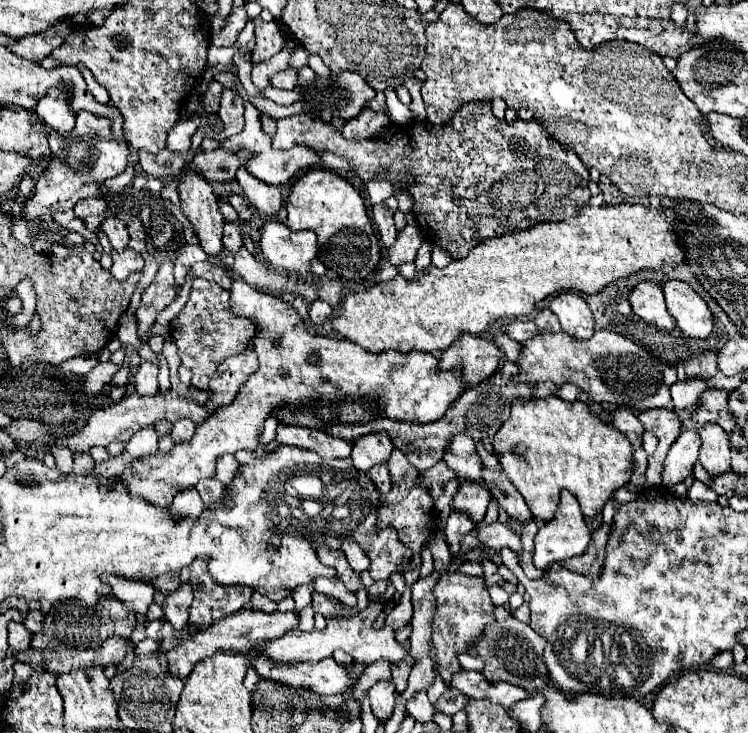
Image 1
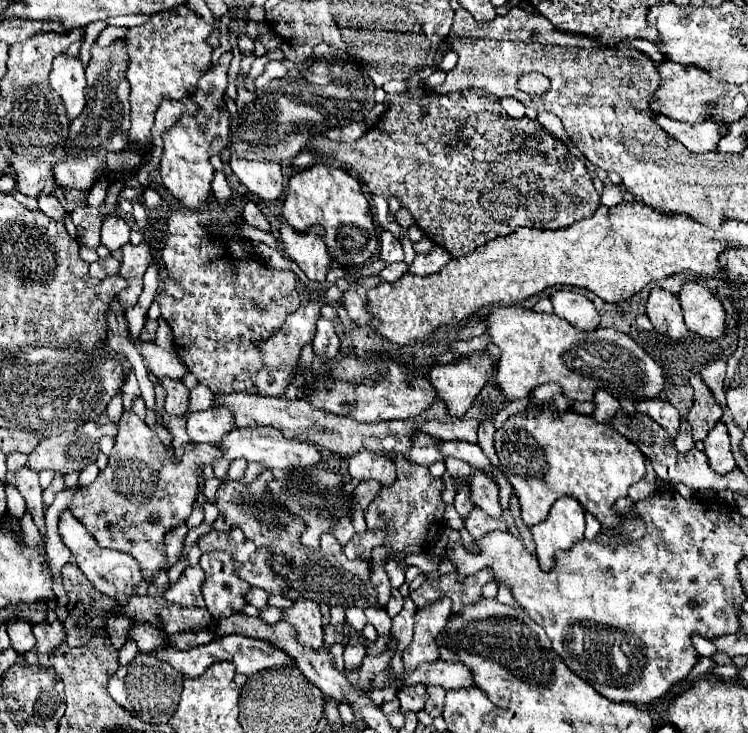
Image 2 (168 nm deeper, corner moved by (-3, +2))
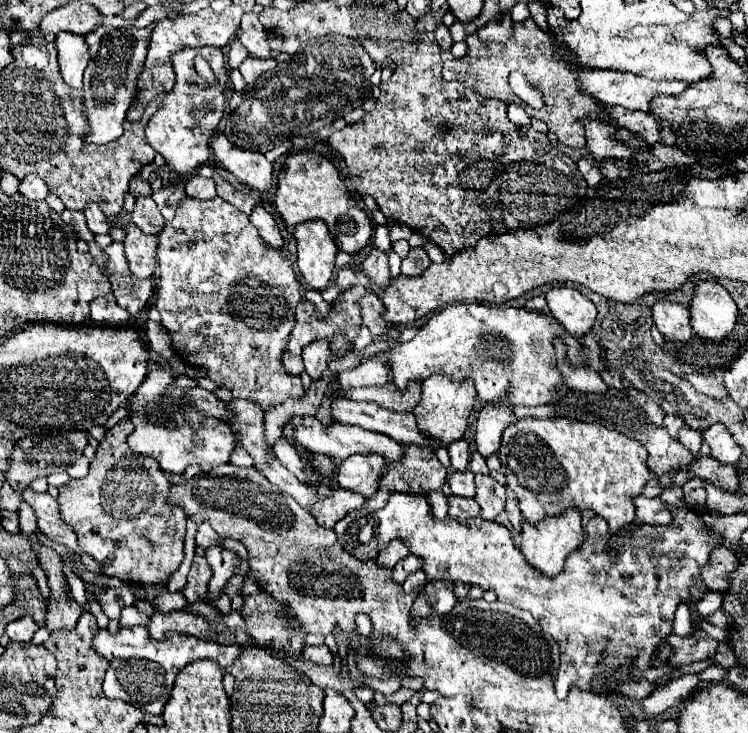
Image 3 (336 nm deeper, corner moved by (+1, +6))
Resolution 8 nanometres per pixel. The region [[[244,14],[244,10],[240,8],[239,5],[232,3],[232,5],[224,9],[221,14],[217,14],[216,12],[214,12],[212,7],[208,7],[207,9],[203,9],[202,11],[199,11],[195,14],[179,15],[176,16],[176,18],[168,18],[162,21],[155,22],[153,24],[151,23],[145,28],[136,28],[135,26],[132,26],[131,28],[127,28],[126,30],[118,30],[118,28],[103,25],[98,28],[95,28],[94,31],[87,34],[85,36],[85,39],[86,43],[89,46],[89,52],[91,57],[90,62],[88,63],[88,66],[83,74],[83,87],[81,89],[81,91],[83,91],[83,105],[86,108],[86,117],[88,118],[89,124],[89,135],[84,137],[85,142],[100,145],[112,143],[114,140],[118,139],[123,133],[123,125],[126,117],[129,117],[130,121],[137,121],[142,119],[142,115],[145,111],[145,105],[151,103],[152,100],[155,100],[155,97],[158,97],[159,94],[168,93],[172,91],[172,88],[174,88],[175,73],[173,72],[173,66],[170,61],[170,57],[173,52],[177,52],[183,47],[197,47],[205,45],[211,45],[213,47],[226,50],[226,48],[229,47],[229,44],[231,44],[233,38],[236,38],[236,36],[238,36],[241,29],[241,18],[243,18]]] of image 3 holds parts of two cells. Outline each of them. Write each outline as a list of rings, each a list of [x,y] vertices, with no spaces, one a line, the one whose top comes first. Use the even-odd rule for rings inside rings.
[[[233,4],[220,13],[214,12],[212,7],[203,9],[195,14],[185,14],[155,22],[152,37],[149,43],[148,53],[145,60],[144,71],[139,76],[137,93],[131,107],[127,112],[130,121],[142,119],[145,105],[151,103],[159,94],[172,91],[175,85],[175,73],[170,61],[171,54],[183,47],[197,47],[211,45],[223,50],[229,47],[233,38],[238,36],[241,29],[241,18],[244,10],[239,5]]]
[[[155,23],[145,28],[119,29],[112,26],[100,26],[85,36],[89,46],[90,62],[83,74],[83,105],[89,124],[89,135],[85,142],[108,144],[123,133],[127,112],[137,93],[137,83],[144,71],[145,60]]]

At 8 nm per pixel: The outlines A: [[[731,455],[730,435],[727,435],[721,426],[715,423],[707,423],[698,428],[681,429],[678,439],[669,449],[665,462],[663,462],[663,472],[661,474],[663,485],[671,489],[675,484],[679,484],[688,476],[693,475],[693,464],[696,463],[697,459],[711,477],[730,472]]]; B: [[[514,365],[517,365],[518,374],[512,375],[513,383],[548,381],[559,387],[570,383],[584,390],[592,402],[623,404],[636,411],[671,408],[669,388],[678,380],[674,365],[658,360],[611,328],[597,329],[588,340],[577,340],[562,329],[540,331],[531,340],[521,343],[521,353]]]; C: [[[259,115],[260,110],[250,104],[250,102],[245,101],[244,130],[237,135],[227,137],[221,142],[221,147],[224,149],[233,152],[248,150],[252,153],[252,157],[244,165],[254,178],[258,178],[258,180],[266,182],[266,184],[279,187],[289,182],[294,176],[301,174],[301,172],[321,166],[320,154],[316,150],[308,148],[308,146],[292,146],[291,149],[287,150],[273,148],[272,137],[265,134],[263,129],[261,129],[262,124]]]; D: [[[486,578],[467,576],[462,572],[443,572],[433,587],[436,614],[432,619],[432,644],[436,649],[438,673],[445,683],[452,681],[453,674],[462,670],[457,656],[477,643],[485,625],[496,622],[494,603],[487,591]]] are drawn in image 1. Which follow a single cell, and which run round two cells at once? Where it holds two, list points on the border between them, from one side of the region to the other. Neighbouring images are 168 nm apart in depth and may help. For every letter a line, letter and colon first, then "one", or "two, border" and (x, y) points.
A: two, border (696, 428), (695, 430), (699, 436), (698, 458)
B: one
C: one
D: one

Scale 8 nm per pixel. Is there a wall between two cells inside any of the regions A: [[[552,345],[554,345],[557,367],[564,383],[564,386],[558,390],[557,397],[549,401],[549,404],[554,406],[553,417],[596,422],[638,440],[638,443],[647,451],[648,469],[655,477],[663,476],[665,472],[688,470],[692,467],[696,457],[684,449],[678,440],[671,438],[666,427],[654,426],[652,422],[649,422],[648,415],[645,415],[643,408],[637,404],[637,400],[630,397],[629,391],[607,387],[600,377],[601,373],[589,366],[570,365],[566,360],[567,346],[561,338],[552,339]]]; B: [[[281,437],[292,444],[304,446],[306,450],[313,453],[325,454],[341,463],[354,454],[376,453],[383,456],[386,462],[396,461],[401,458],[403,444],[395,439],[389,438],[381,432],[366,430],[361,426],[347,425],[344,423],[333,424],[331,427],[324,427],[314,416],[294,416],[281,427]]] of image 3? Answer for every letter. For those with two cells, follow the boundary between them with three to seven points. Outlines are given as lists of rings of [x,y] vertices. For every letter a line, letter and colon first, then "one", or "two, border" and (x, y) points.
A: two, border (564, 386), (580, 392), (599, 392), (604, 391), (607, 387)
B: one

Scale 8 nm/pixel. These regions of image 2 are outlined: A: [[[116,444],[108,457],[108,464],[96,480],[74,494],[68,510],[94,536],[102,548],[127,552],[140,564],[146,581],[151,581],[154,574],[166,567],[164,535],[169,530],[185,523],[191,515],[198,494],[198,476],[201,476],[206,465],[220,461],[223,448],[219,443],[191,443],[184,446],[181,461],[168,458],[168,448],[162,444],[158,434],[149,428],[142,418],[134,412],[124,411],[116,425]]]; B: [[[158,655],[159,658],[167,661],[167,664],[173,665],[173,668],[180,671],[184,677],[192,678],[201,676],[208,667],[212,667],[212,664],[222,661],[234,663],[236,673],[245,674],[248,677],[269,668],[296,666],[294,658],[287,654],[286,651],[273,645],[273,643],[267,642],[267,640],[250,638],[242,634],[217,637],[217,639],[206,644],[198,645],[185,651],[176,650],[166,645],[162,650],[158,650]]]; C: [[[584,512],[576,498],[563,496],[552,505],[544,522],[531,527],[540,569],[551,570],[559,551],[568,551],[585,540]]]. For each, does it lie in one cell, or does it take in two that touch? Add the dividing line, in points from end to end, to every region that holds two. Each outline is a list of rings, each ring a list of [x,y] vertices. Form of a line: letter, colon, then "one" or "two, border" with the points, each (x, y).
A: one
B: one
C: one

